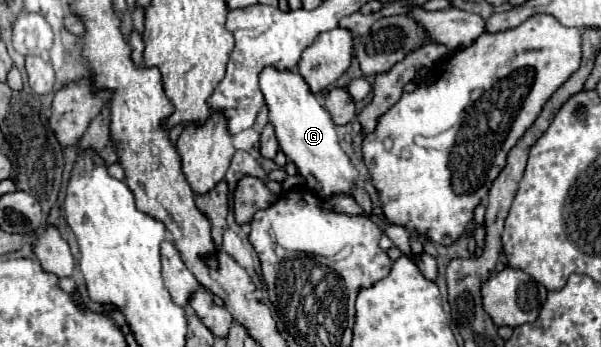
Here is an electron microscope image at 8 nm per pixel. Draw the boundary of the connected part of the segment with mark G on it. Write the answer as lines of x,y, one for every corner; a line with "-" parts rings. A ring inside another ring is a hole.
267,67
259,75
259,85
265,95
265,103
269,107
269,119
271,125
275,127
281,151
297,165
297,171
301,173
305,182
307,183
309,175
314,177
317,189
323,197
331,197
337,193
351,195
359,173
351,163
351,159
341,149
329,113
319,103
319,99
309,91
303,77
295,71
277,71
273,67

